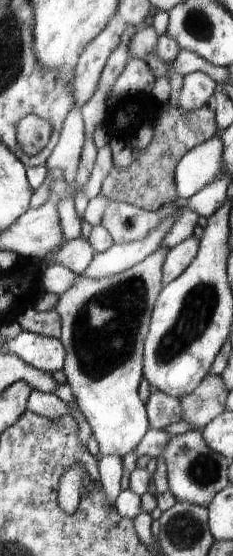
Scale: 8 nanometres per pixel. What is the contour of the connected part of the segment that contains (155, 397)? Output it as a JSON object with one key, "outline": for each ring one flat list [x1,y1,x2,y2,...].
{"outline":[[151,389,149,401,145,405,151,429,163,430,167,425,181,421,180,404,175,396,169,396]]}

